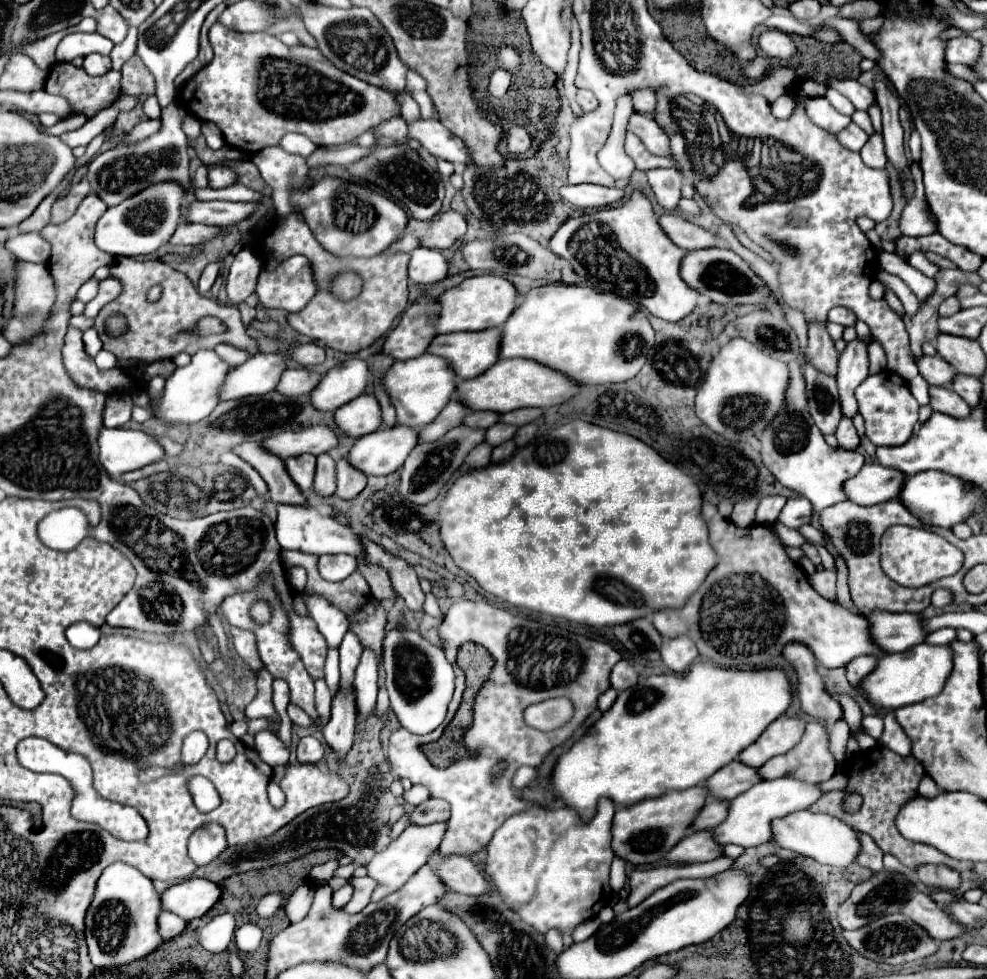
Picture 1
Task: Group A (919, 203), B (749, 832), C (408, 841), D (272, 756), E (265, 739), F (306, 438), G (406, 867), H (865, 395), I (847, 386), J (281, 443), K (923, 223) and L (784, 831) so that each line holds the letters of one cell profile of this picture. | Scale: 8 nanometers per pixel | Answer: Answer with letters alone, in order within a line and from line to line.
A K
B
C G
D E
F J
H
I
L

